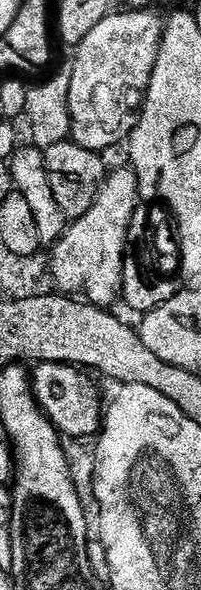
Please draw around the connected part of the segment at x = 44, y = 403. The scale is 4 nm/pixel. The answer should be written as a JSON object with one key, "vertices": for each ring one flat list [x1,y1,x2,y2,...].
{"vertices":[[57,361,38,362,30,374,30,392,36,400,45,417,58,429,58,432,66,438,83,437,94,438,103,424,103,401,99,399,99,391,93,383,94,378,78,366,59,364]]}

